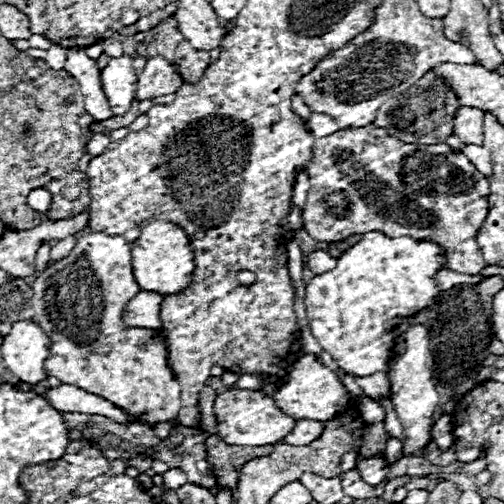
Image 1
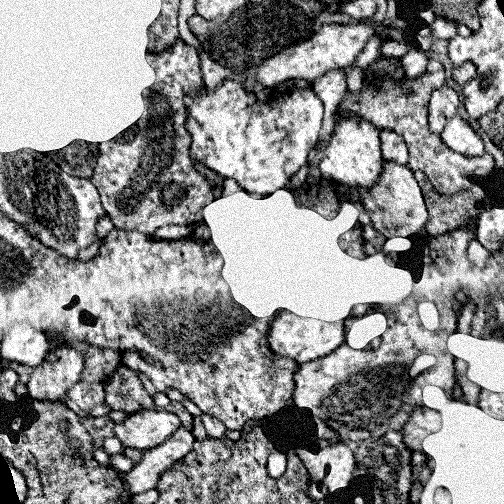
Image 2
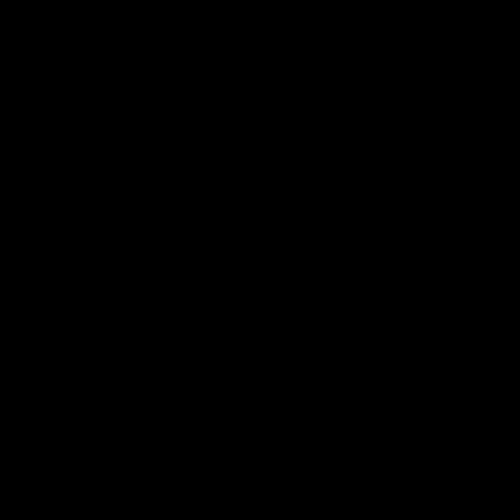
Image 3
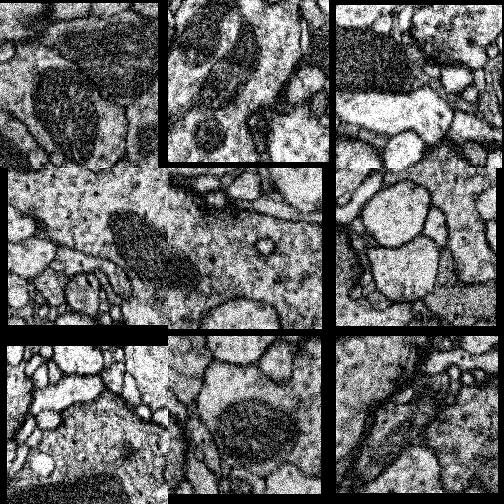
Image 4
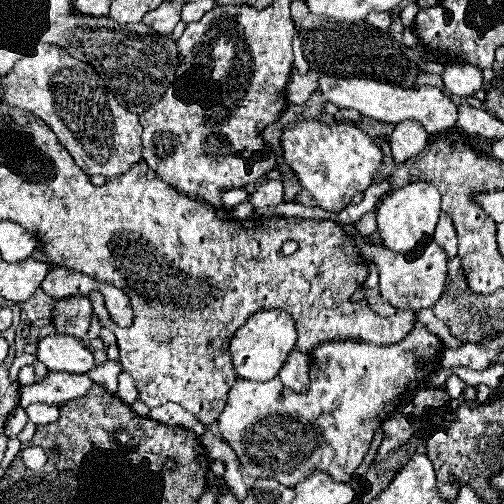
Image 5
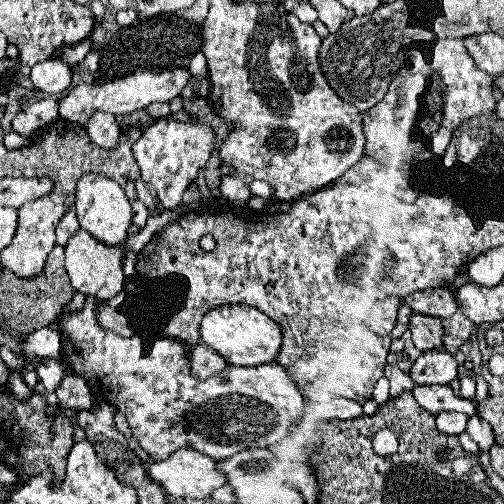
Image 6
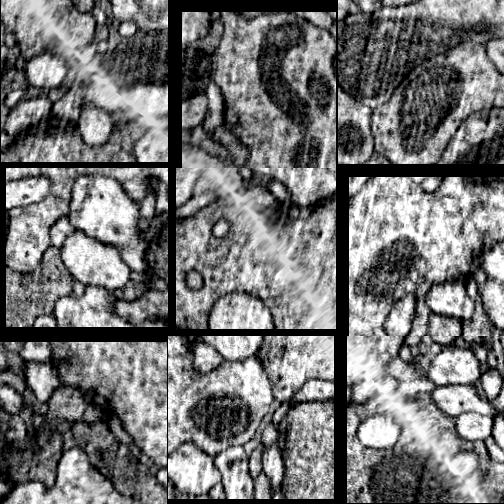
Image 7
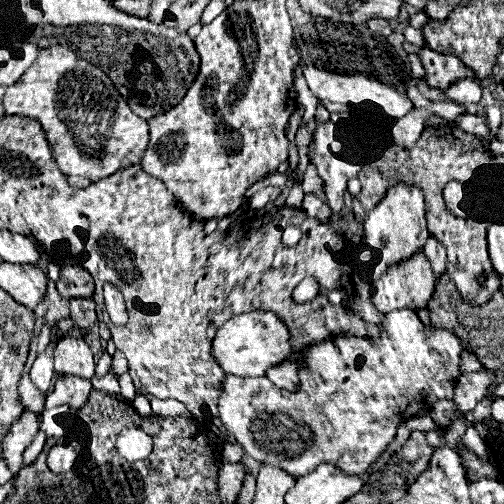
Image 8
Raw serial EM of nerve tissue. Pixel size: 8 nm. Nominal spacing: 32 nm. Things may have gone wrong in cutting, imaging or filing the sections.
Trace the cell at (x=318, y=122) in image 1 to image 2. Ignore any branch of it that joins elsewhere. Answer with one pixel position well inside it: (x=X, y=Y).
(x=105, y=226)

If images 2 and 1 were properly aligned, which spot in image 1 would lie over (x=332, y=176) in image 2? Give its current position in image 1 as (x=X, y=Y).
(x=294, y=365)

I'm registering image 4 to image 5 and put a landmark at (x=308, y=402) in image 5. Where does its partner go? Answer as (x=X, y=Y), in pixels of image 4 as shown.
(x=286, y=393)

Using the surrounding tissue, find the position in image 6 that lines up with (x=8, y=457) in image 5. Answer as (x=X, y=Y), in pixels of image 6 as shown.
(x=486, y=465)

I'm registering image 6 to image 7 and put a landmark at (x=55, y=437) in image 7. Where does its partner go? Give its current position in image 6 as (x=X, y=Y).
(x=64, y=427)

